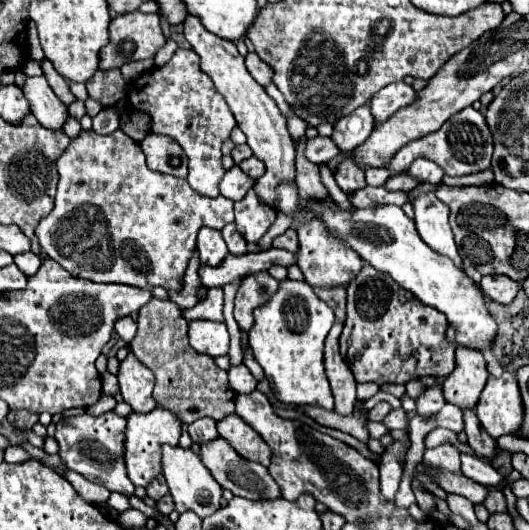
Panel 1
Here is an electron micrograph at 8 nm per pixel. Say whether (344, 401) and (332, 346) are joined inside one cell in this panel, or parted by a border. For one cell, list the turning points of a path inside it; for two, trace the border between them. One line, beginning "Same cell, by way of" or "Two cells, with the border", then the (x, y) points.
Same cell, by way of (345, 374)

